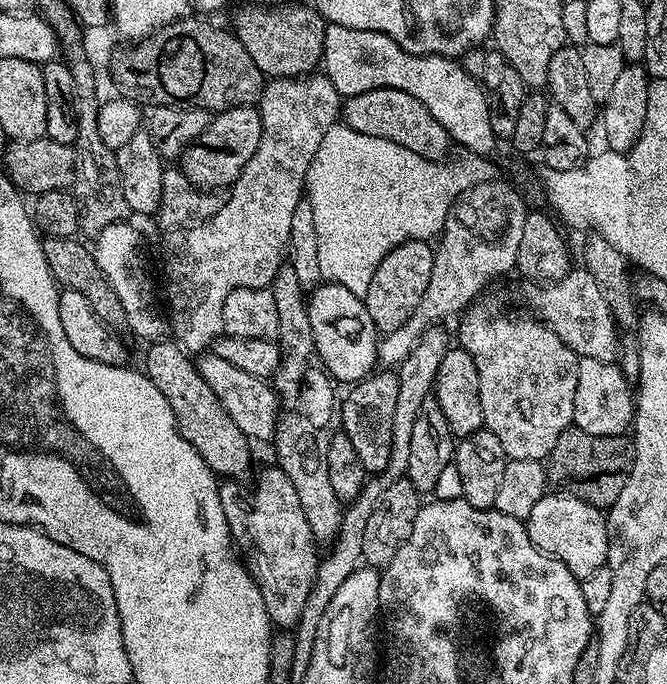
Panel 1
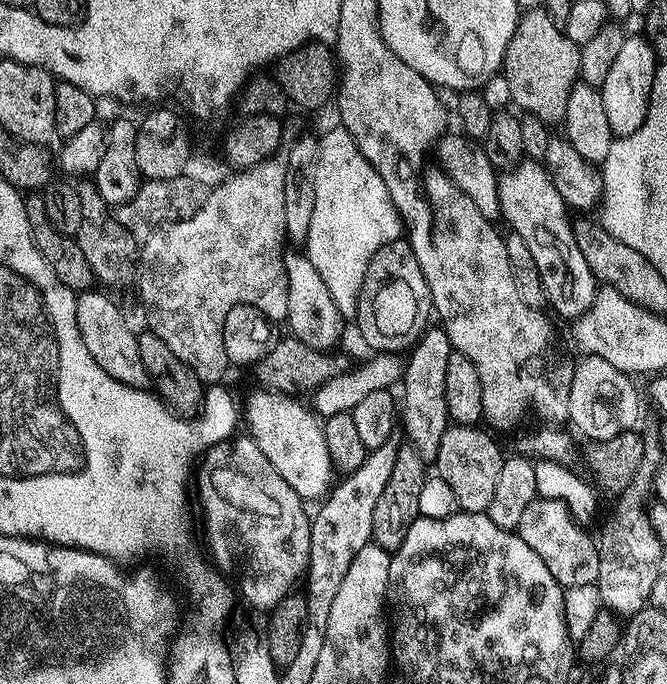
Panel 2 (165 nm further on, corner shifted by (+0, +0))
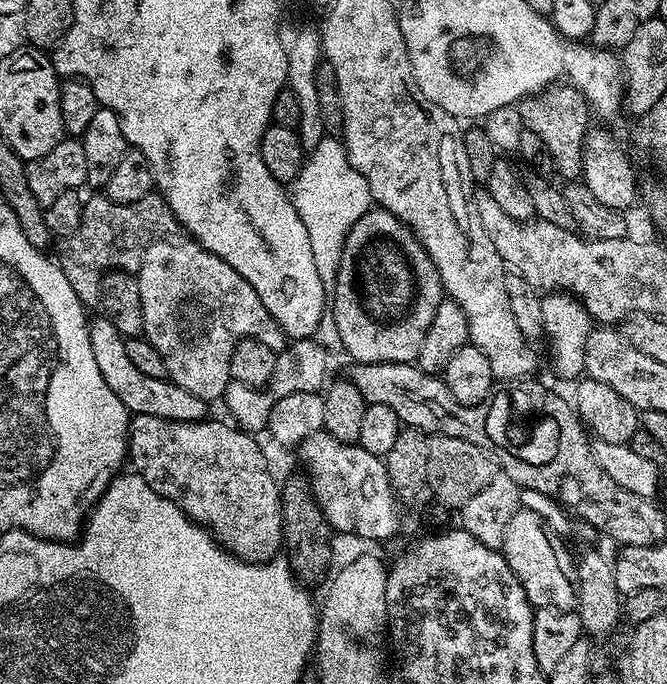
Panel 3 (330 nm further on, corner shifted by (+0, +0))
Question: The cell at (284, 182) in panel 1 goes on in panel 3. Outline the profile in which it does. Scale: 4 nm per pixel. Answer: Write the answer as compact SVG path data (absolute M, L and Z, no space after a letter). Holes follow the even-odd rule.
M156 238L145 247L144 257L140 263L140 271L135 273L138 290L142 294L142 322L144 336L162 354L168 371L167 379L182 386L182 390L190 390L198 398L209 402L223 397L228 385L233 383L230 374L230 354L234 354L234 346L245 338L257 340L277 354L284 351L286 337L283 330L274 322L274 318L262 304L262 298L222 258L218 258L210 250L191 238Z

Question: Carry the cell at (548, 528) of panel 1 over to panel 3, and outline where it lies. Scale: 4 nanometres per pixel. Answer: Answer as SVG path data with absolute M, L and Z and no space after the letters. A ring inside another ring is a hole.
M522 507L516 511L514 518L510 518L510 523L506 526L502 551L528 592L533 609L572 610L576 607L574 556L568 553L567 546L559 538L561 539L559 535L550 531L545 520L534 514L534 510Z

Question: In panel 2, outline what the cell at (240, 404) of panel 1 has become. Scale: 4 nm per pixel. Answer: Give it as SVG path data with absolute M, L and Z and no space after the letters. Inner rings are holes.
M260 390L256 398L246 408L246 424L250 438L270 458L270 466L286 478L286 486L300 495L305 502L319 501L327 497L333 487L334 469L330 450L326 450L326 434L321 417L307 403L295 396L283 396L280 392Z

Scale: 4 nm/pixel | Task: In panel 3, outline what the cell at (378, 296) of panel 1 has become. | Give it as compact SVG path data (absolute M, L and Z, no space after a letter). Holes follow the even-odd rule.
M376 206L354 222L346 238L336 284L330 289L330 320L336 323L336 336L355 363L407 364L415 361L418 350L422 350L426 330L434 322L434 310L438 310L445 296L438 270L420 239L394 214Z

